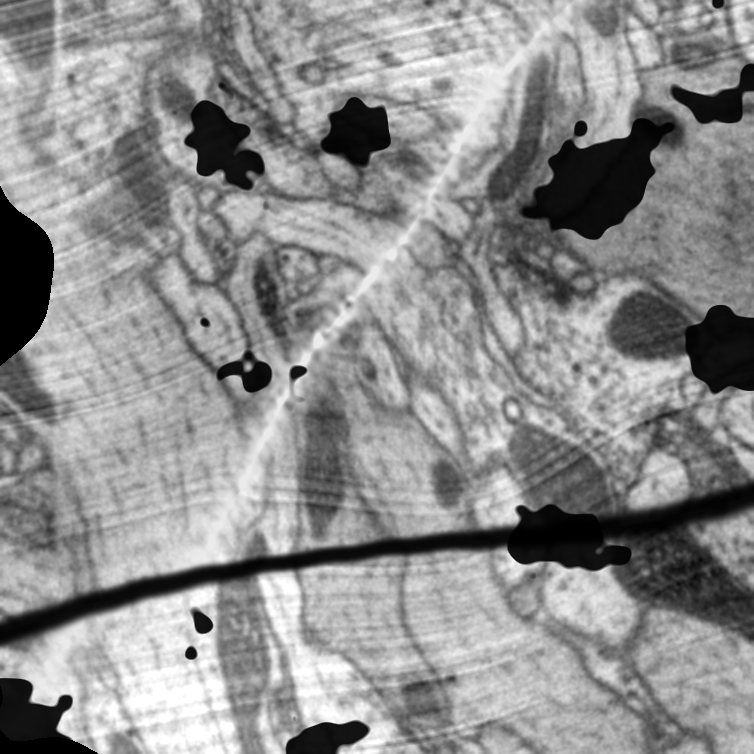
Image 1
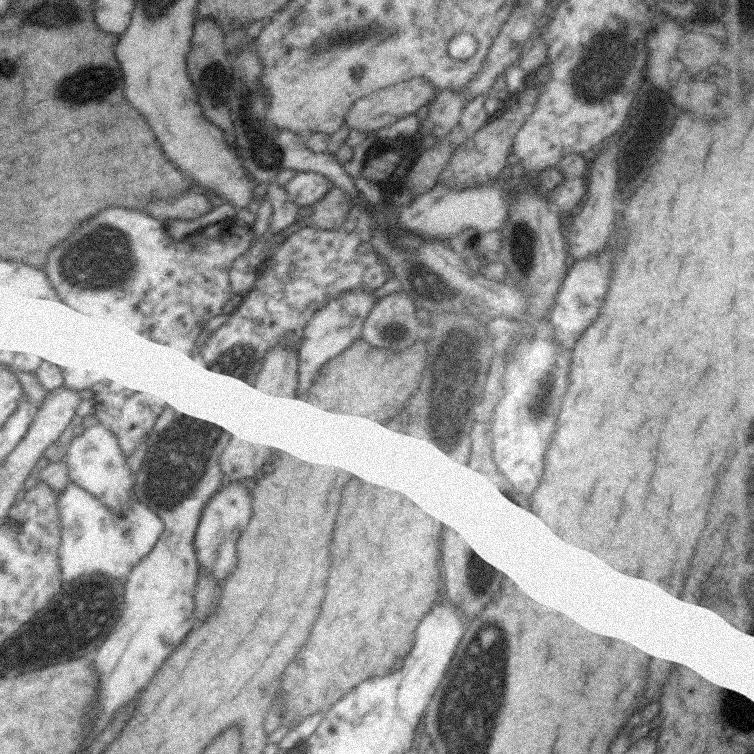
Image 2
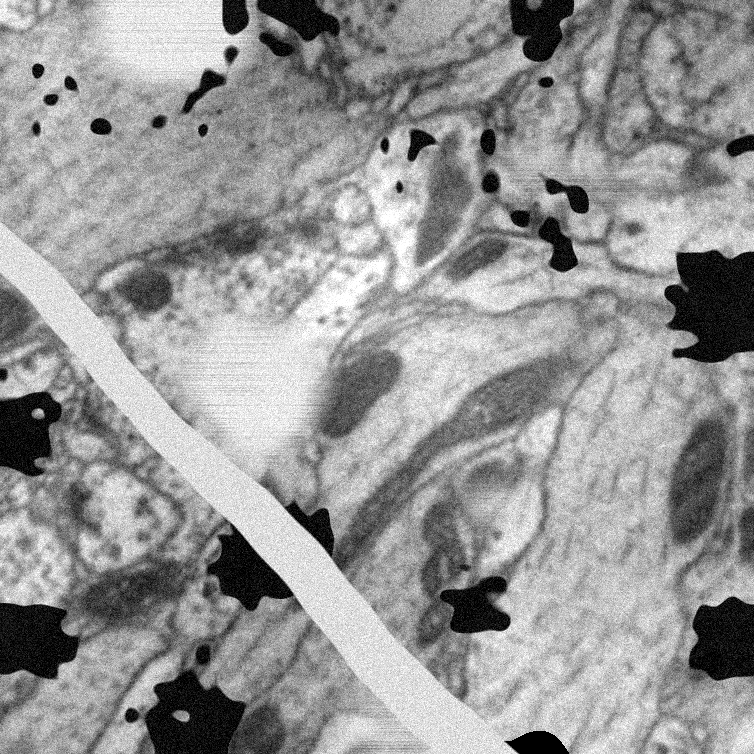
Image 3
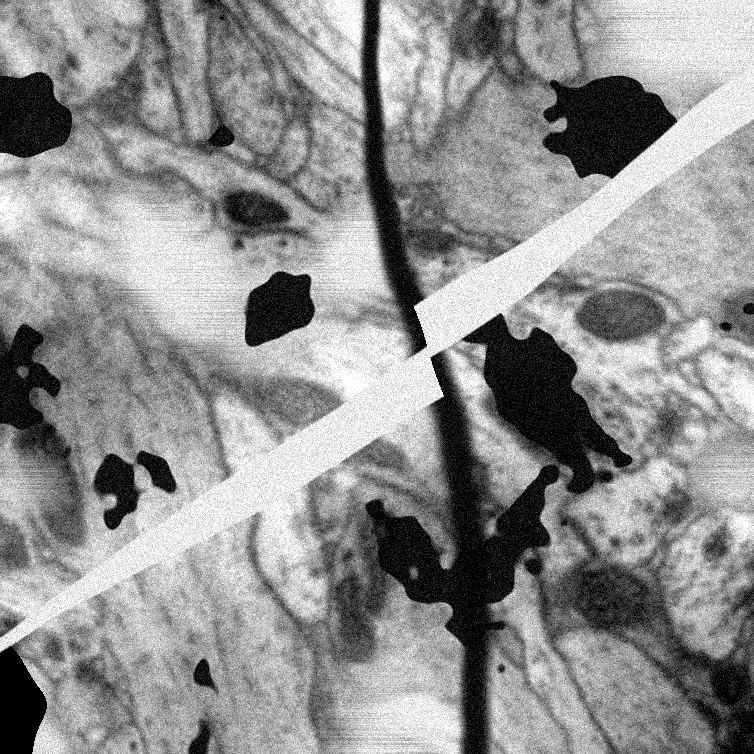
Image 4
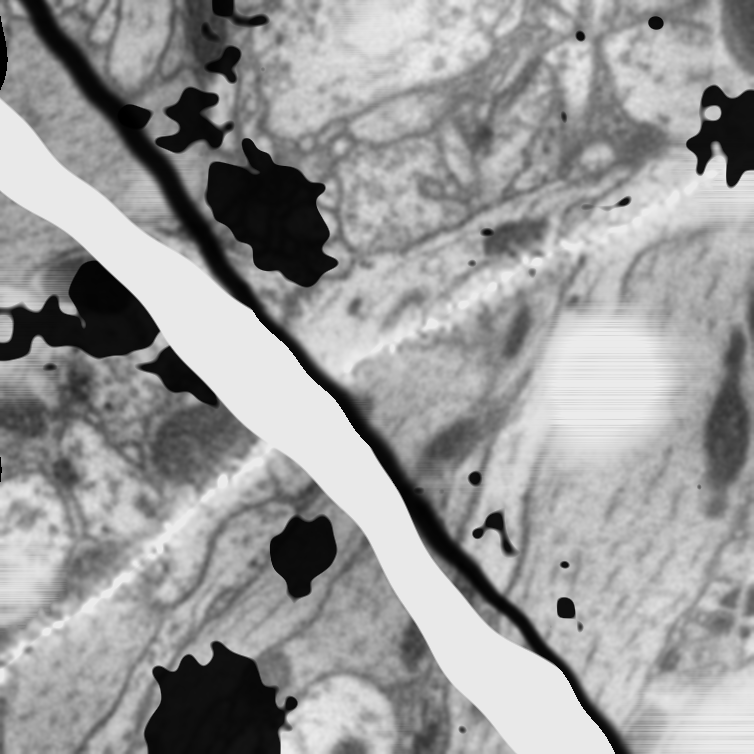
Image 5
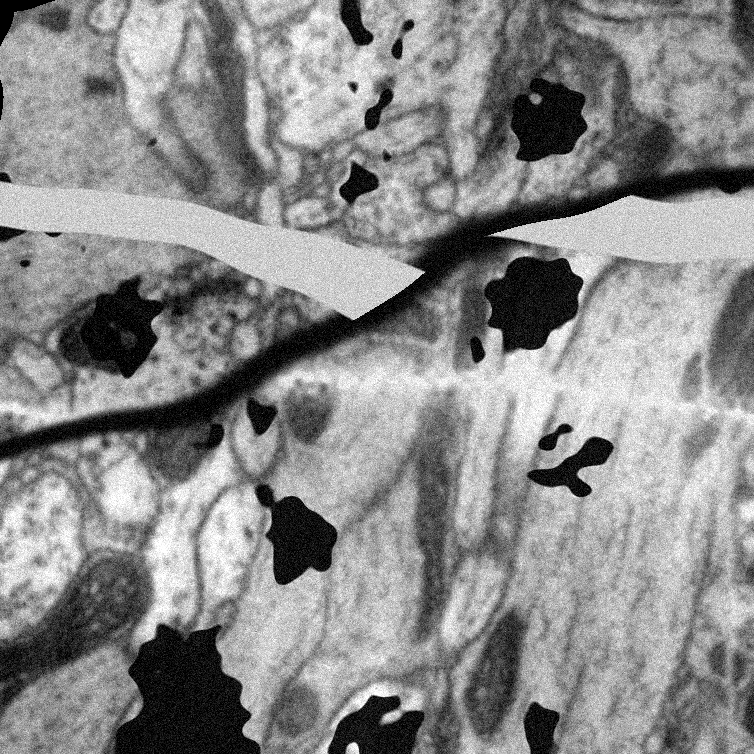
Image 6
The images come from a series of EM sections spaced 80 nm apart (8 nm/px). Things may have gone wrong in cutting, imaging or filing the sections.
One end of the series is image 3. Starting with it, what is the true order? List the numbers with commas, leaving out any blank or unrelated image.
3, 4, 5, 6, 1, 2

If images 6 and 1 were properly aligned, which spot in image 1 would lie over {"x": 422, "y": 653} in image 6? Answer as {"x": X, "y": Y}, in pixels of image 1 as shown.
{"x": 305, "y": 628}

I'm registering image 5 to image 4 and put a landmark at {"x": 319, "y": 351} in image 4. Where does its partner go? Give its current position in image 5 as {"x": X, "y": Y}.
{"x": 459, "y": 376}

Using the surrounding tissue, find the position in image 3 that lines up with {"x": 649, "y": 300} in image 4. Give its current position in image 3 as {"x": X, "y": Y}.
{"x": 106, "y": 274}

